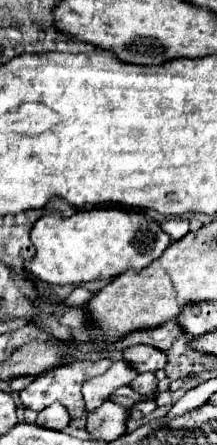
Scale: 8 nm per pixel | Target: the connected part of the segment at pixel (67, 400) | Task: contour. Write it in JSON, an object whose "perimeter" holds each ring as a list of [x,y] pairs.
{"perimeter":[[[100,359],[100,361],[72,361],[72,363],[68,361],[68,363],[60,365],[60,367],[54,367],[54,369],[48,369],[44,373],[40,373],[34,383],[30,383],[28,387],[24,387],[20,391],[20,401],[24,403],[24,407],[28,407],[32,411],[42,411],[48,405],[58,401],[70,411],[72,419],[76,419],[76,417],[80,417],[84,413],[84,399],[82,399],[82,391],[80,391],[84,381],[94,377],[94,375],[106,373],[110,365],[112,363],[108,359]]]}

